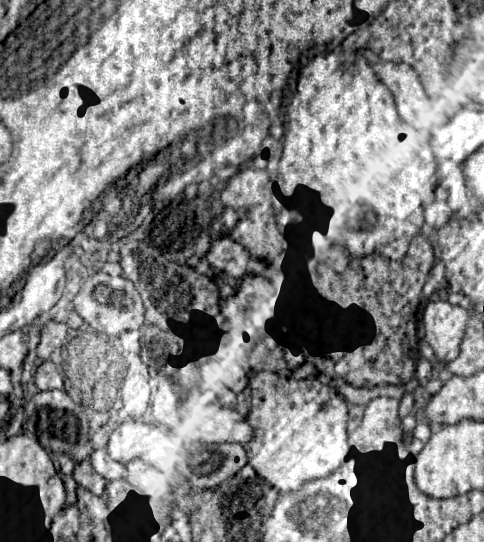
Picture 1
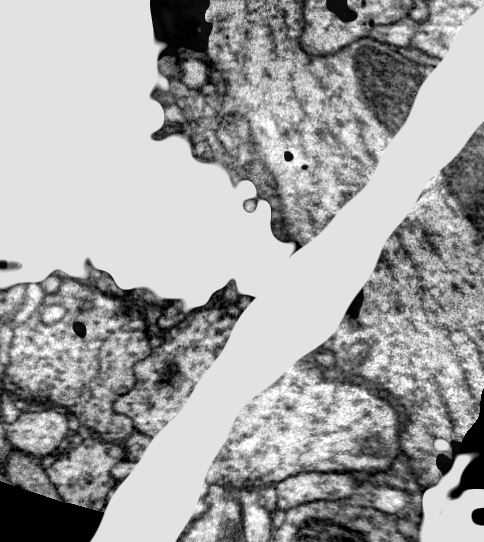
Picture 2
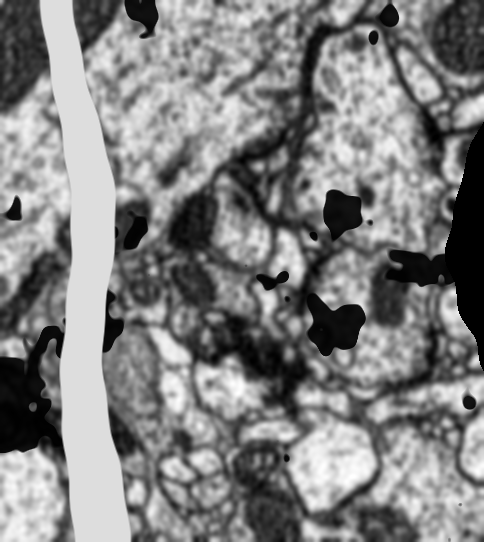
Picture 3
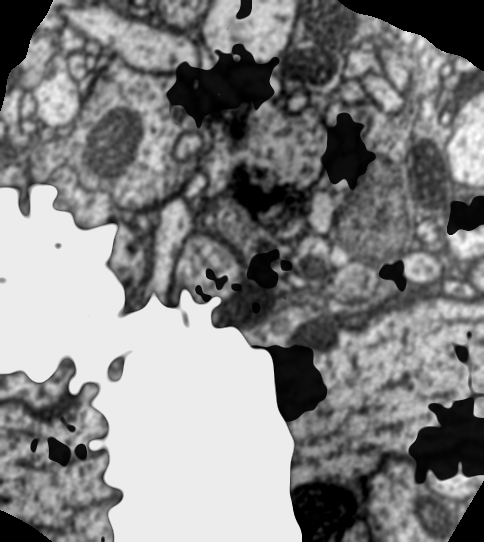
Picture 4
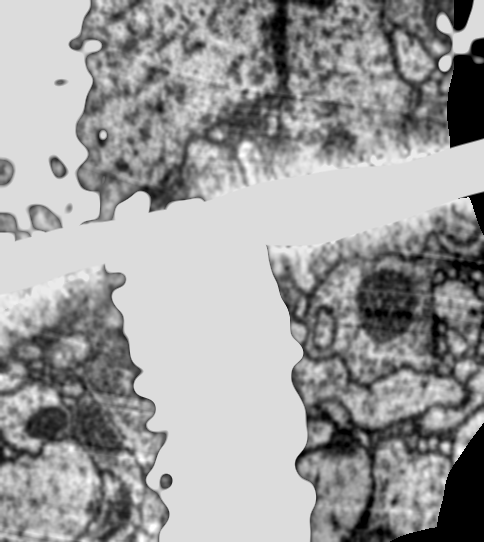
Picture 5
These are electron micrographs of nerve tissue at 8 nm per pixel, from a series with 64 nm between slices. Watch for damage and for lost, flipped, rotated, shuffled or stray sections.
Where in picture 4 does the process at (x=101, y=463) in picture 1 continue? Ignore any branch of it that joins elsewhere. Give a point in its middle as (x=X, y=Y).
(x=388, y=99)

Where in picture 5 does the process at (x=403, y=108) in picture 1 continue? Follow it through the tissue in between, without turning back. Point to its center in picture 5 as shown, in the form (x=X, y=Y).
(x=416, y=64)

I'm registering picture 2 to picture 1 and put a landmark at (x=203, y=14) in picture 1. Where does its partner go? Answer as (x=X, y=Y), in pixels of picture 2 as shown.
(x=456, y=316)

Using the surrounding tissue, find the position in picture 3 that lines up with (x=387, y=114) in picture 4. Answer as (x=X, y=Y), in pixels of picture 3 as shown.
(x=177, y=459)

